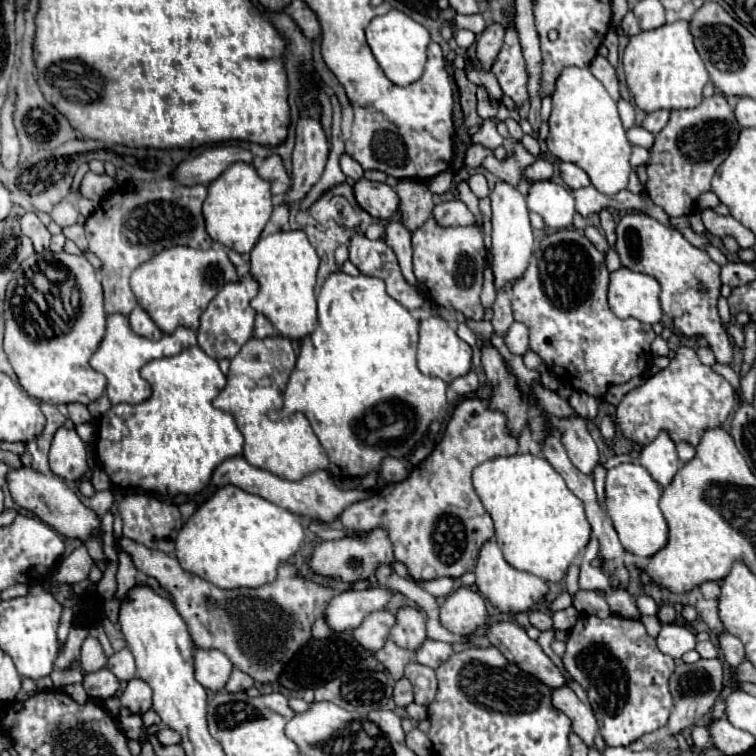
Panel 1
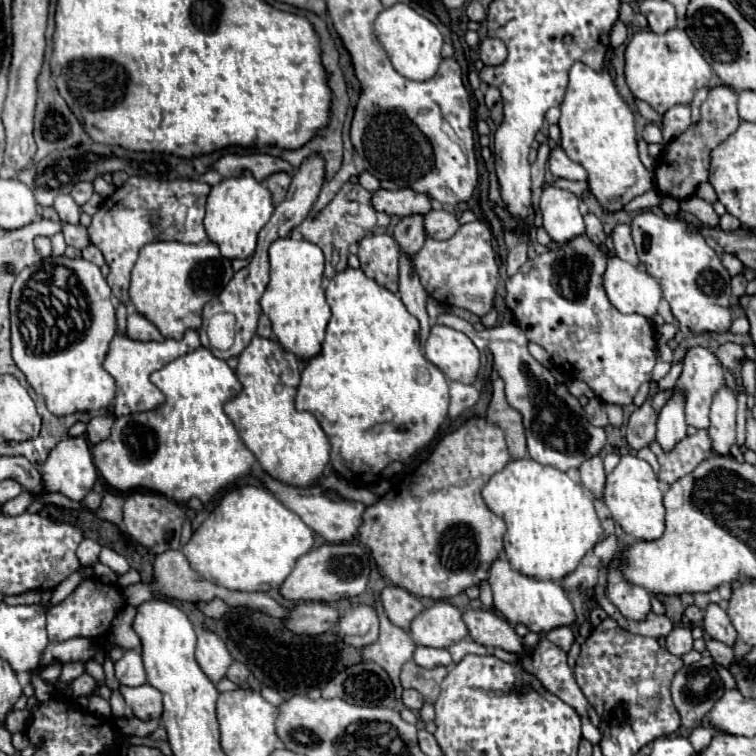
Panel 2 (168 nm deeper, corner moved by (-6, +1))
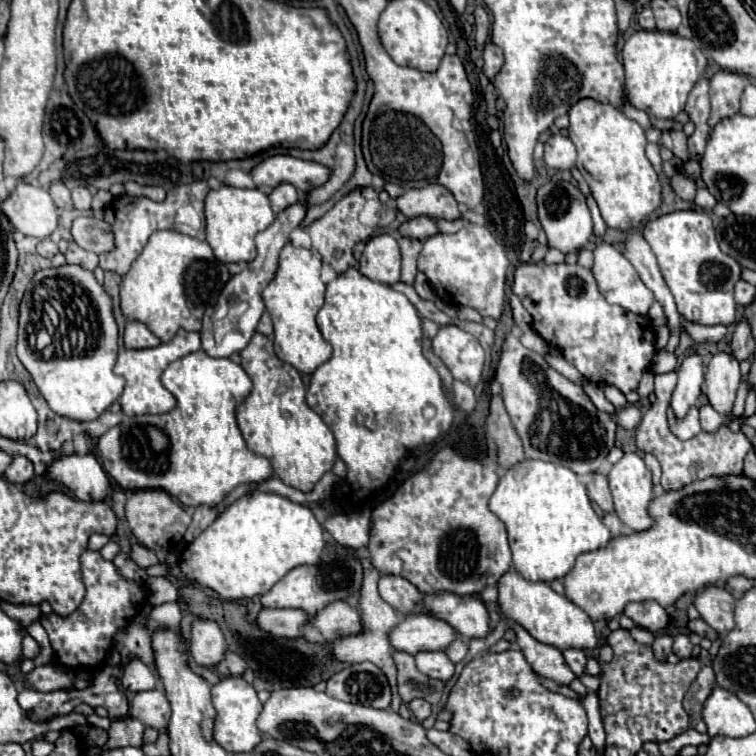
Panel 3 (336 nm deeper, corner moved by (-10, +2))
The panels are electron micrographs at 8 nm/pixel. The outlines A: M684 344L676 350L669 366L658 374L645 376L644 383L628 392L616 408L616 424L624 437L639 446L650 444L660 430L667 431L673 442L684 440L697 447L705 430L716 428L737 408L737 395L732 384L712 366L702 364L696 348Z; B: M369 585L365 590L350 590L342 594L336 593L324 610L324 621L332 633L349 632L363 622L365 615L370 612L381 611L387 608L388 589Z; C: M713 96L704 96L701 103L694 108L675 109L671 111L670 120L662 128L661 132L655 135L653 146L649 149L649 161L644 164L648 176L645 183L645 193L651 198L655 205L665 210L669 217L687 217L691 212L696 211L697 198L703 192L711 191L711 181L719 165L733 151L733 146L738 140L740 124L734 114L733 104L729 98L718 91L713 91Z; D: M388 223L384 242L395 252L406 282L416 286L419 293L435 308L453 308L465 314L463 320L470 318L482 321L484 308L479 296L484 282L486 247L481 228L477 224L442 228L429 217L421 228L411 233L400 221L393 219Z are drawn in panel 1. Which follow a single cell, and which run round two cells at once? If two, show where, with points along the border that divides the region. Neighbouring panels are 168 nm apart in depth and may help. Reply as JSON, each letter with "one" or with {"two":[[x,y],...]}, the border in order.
{"A":"one","B":"one","C":"one","D":{"two":[[412,233],[410,238],[412,247],[411,260],[416,285]]}}

